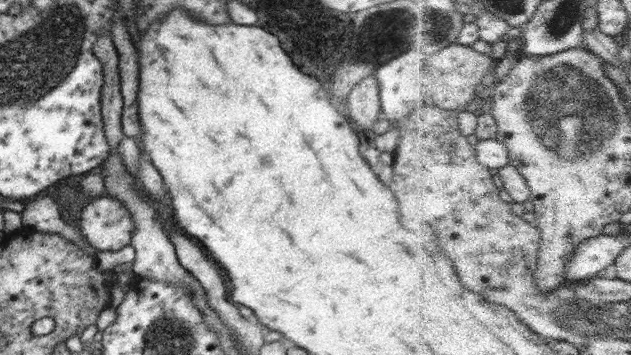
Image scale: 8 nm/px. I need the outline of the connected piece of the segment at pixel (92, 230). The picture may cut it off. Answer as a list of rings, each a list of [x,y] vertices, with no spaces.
[[[63,181],[60,184],[60,195],[62,210],[76,209],[78,211],[78,227],[83,233],[84,238],[97,250],[120,250],[124,246],[130,245],[132,233],[134,230],[134,220],[130,210],[126,209],[118,200],[108,195],[98,196],[85,202],[80,198],[77,190],[67,186]]]

